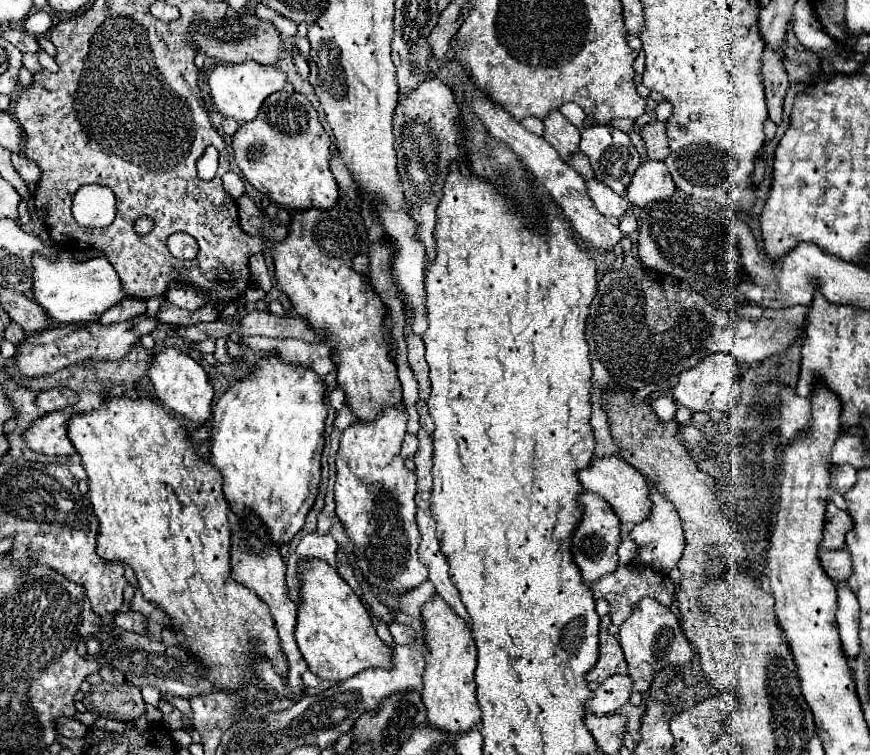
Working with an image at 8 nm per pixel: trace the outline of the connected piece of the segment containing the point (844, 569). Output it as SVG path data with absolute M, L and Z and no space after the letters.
M823 550L819 556L825 572L829 574L829 578L833 580L847 580L853 574L853 562L851 562L851 554L847 550L839 550L839 552L829 552Z

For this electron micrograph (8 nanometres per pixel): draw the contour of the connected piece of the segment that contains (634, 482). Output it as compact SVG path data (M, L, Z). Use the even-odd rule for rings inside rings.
M611 454L611 456L599 456L593 458L591 464L587 468L579 470L579 482L587 492L595 492L599 494L611 508L613 512L619 516L619 520L625 526L633 526L639 520L643 520L643 516L647 516L647 512L651 510L651 500L649 500L649 484L645 480L645 476L631 466L629 462L625 462L621 456Z

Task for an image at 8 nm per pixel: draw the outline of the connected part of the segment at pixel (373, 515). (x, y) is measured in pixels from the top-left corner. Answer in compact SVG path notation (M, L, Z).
M405 406L401 408L383 408L375 420L357 420L341 434L341 444L337 450L335 466L337 466L337 480L335 480L335 512L345 526L345 532L355 542L355 556L357 564L369 584L379 588L387 588L389 592L405 592L417 588L423 580L427 580L427 566L419 560L417 548L421 542L421 534L415 524L417 514L417 476L413 470L405 466L401 456L401 444L407 434L407 420L409 412Z

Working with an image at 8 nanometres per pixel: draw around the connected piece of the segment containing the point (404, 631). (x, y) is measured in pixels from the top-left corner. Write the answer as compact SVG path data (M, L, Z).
M393 622L393 624L389 624L389 630L395 644L407 644L407 640L411 640L411 628L407 628L403 624Z

